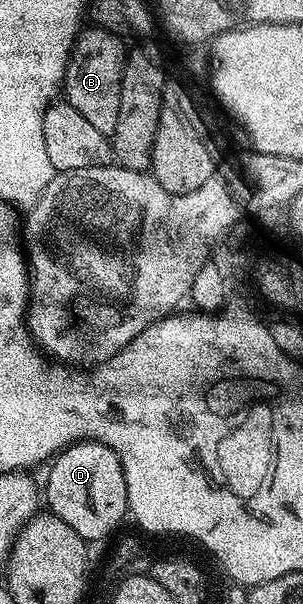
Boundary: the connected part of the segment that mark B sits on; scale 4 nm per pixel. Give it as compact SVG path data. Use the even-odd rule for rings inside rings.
M87 27L79 32L66 64L65 103L80 110L80 114L84 114L84 118L88 118L96 130L107 134L116 130L116 118L120 118L120 82L128 51L127 45L122 44L125 44L123 37L107 28Z

